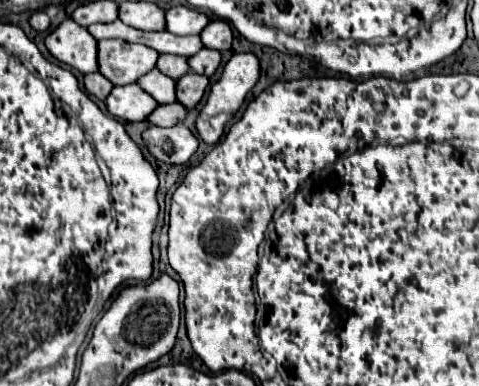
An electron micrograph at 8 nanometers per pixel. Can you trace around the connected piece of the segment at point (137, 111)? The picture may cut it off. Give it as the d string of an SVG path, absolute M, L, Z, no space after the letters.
M137 83L113 87L105 103L109 113L123 121L147 121L147 117L159 107L159 103L149 97L147 91L141 91Z

